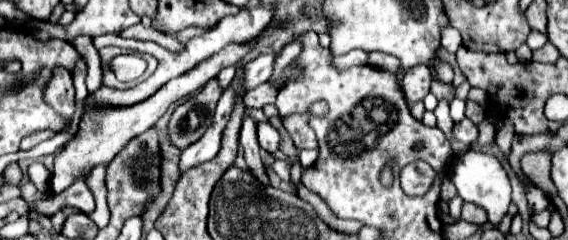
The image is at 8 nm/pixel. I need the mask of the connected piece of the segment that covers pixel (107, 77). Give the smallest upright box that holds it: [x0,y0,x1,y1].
[103,71,137,89]

